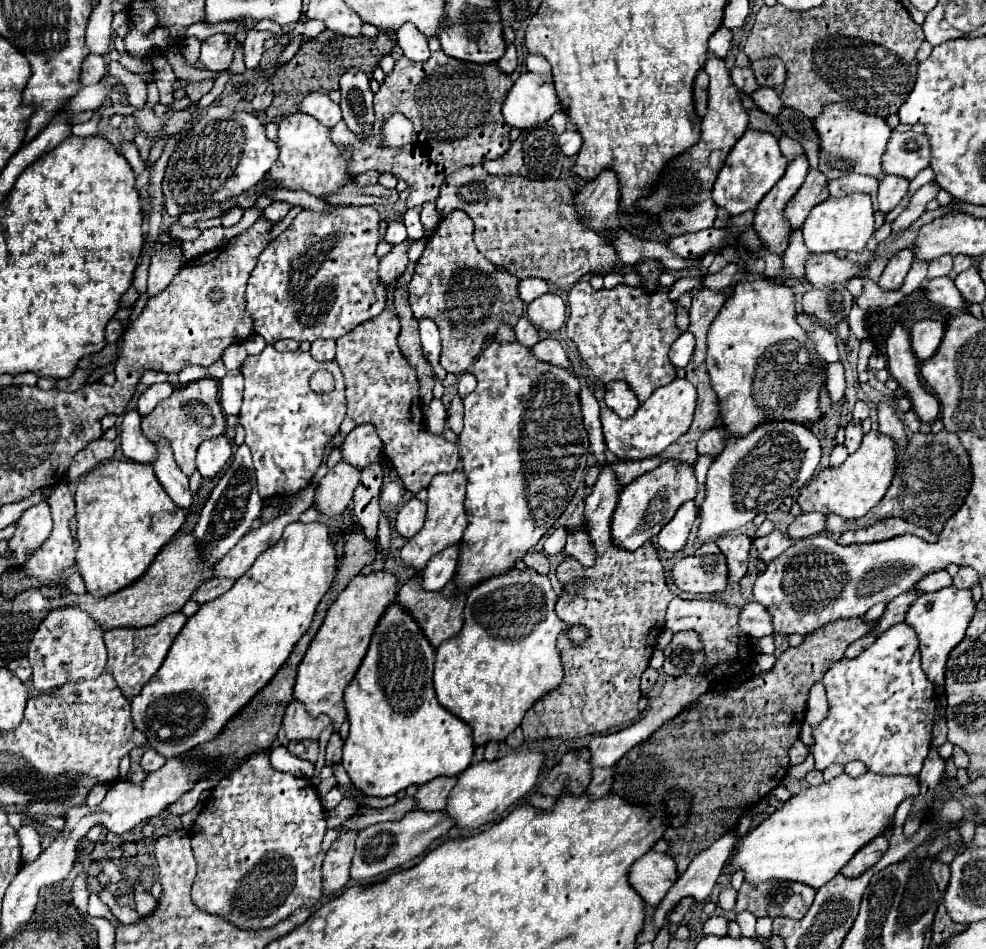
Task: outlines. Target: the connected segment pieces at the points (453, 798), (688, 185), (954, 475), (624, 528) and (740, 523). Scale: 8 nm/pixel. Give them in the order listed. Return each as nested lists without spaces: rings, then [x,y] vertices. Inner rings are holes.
[[[512,751],[510,755],[492,763],[472,763],[464,773],[458,775],[458,781],[448,795],[444,813],[452,817],[458,829],[476,829],[484,823],[496,821],[508,807],[522,801],[522,797],[534,789],[542,761],[544,755],[538,751]]]
[[[710,55],[706,59],[704,69],[710,75],[710,87],[708,87],[710,99],[708,99],[708,113],[702,119],[702,137],[684,155],[670,161],[670,165],[664,169],[660,177],[660,183],[656,185],[656,191],[650,197],[638,201],[642,211],[650,213],[660,223],[666,235],[686,235],[712,227],[718,209],[710,195],[712,185],[732,145],[748,129],[748,111],[742,105],[738,87],[732,83],[730,71],[726,69],[726,61],[718,55]]]
[[[940,431],[940,433],[914,433],[908,441],[906,451],[902,453],[898,467],[896,467],[896,483],[890,485],[888,495],[882,499],[880,505],[876,505],[864,519],[844,519],[838,515],[828,515],[828,533],[842,535],[844,531],[866,527],[878,519],[890,517],[890,515],[908,515],[910,523],[914,525],[934,525],[948,521],[956,509],[966,499],[966,493],[970,491],[970,459],[962,443],[958,441],[956,433]]]
[[[666,461],[650,473],[644,473],[630,485],[626,485],[618,495],[618,505],[614,509],[614,517],[610,521],[610,535],[614,545],[626,551],[638,549],[642,543],[654,539],[658,531],[674,517],[678,507],[696,497],[696,475],[694,469],[680,461]]]
[[[768,421],[746,437],[726,439],[724,453],[708,469],[698,539],[726,535],[750,523],[758,513],[776,511],[786,497],[796,495],[814,477],[820,453],[818,437],[808,427],[788,421]]]

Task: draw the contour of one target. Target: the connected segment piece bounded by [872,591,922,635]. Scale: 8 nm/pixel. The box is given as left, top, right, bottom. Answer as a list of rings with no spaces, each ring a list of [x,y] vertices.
[[[912,591],[912,593],[898,595],[894,601],[890,601],[890,603],[888,603],[888,607],[886,607],[886,611],[884,611],[884,615],[880,617],[878,627],[874,627],[872,635],[878,635],[878,633],[886,631],[888,627],[892,627],[894,623],[904,621],[904,617],[906,617],[906,609],[908,609],[908,607],[910,607],[910,603],[914,603],[920,595],[922,595],[922,591]]]

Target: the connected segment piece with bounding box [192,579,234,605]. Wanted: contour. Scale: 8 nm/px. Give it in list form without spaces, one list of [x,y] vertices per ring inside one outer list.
[[[210,579],[210,581],[206,581],[206,583],[192,595],[192,599],[202,605],[202,603],[206,603],[206,601],[212,601],[212,599],[224,595],[232,585],[234,585],[232,579]]]

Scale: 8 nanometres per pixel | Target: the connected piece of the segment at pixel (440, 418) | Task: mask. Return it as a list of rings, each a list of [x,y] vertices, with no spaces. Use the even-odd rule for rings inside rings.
[[[432,399],[432,403],[428,405],[428,411],[426,411],[426,427],[430,433],[442,435],[444,423],[446,423],[446,409],[440,399]]]

